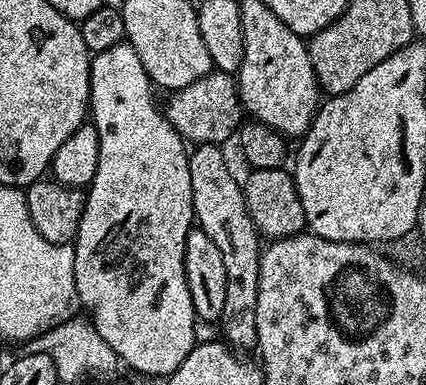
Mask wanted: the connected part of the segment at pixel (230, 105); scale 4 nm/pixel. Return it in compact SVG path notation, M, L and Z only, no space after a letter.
M213 72L202 80L194 80L186 88L175 91L166 105L166 117L172 127L178 131L181 138L188 144L215 142L224 144L231 139L242 125L242 107L240 92L236 89L233 75Z

